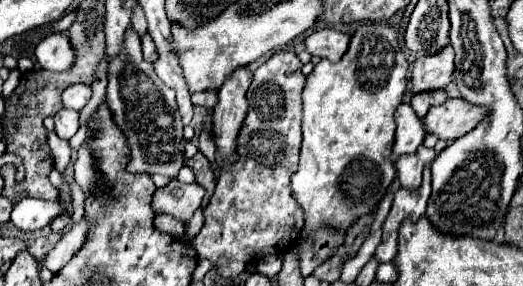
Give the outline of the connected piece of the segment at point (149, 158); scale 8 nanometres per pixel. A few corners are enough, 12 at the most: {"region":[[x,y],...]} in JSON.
{"region":[[127,29],[107,107],[127,139],[129,173],[175,179],[183,125],[175,91]]}

